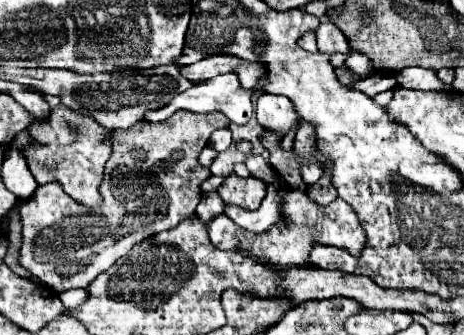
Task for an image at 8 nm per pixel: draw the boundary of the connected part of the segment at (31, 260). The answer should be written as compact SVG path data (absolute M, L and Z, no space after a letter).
M174 111L174 115L162 123L150 123L150 121L140 121L136 123L134 127L130 129L118 129L112 133L112 157L108 159L106 163L106 169L104 169L104 181L100 185L100 195L102 195L102 203L98 207L86 207L86 205L80 205L76 203L70 195L66 195L62 191L62 187L58 183L46 183L46 185L40 185L36 189L36 193L28 199L28 201L22 201L16 209L18 209L18 217L20 217L20 223L22 223L22 247L20 247L20 257L18 257L18 263L30 271L32 277L40 279L46 287L50 287L56 295L60 295L62 291L68 291L68 289L86 289L94 279L96 275L100 275L102 271L110 269L120 257L124 257L136 243L142 243L144 239L148 239L150 235L154 233L162 233L162 231L168 231L168 229L174 229L182 219L186 219L186 215L194 215L196 211L196 205L200 203L200 185L212 175L210 169L202 169L202 165L198 163L198 155L200 151L204 149L204 145L208 143L212 131L216 129L222 129L222 127L228 127L228 119L226 115L222 113L206 113L206 115L198 115L198 113L190 113L190 111Z

